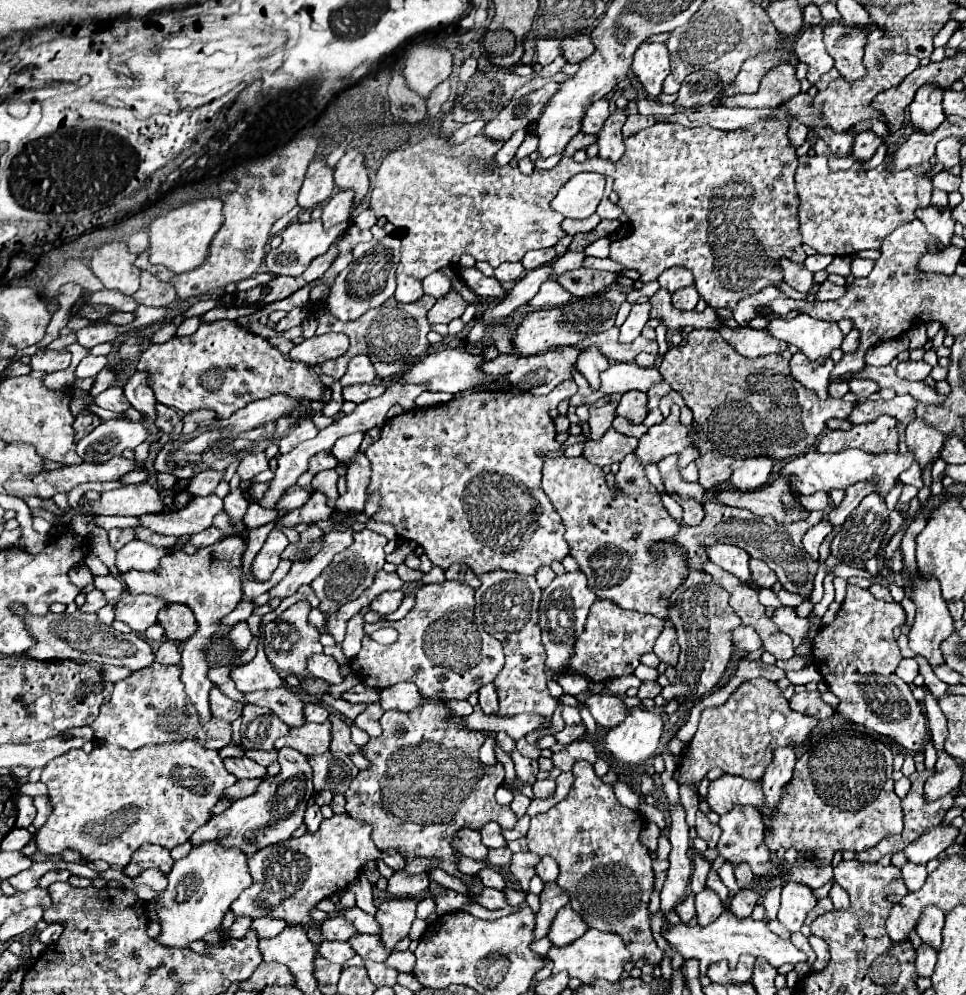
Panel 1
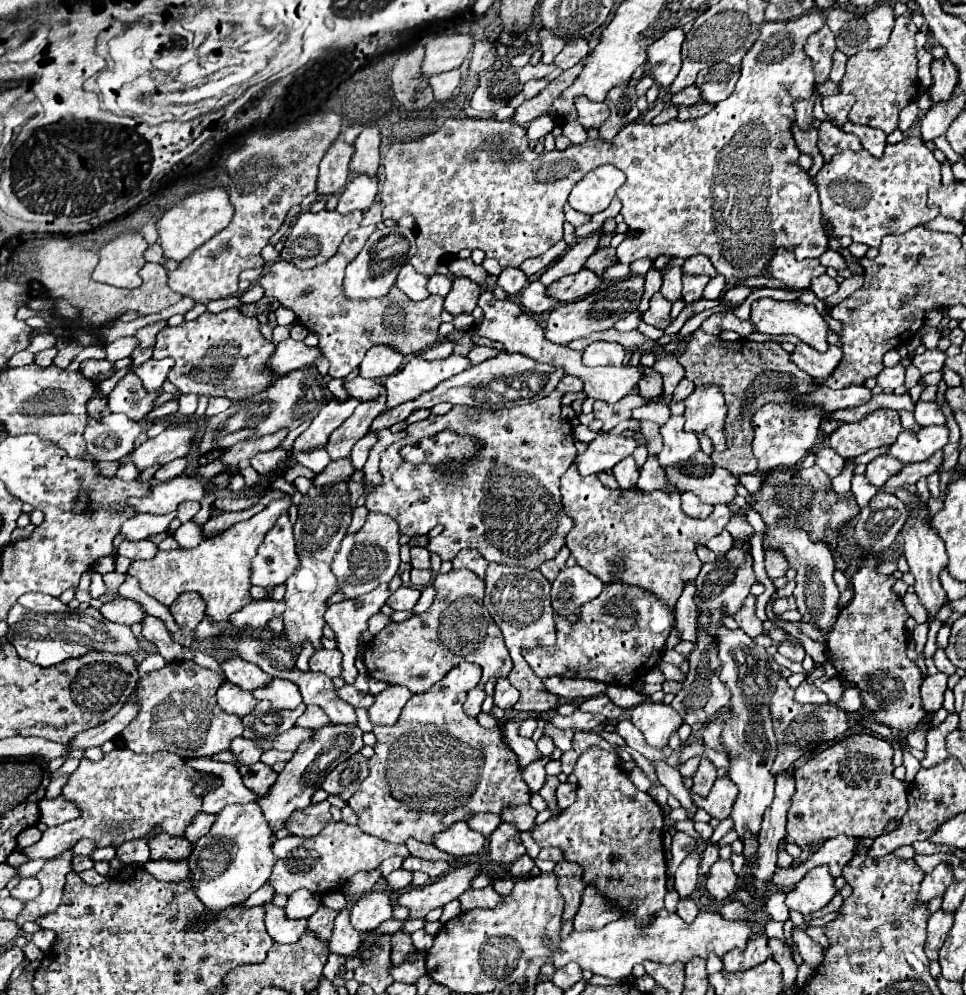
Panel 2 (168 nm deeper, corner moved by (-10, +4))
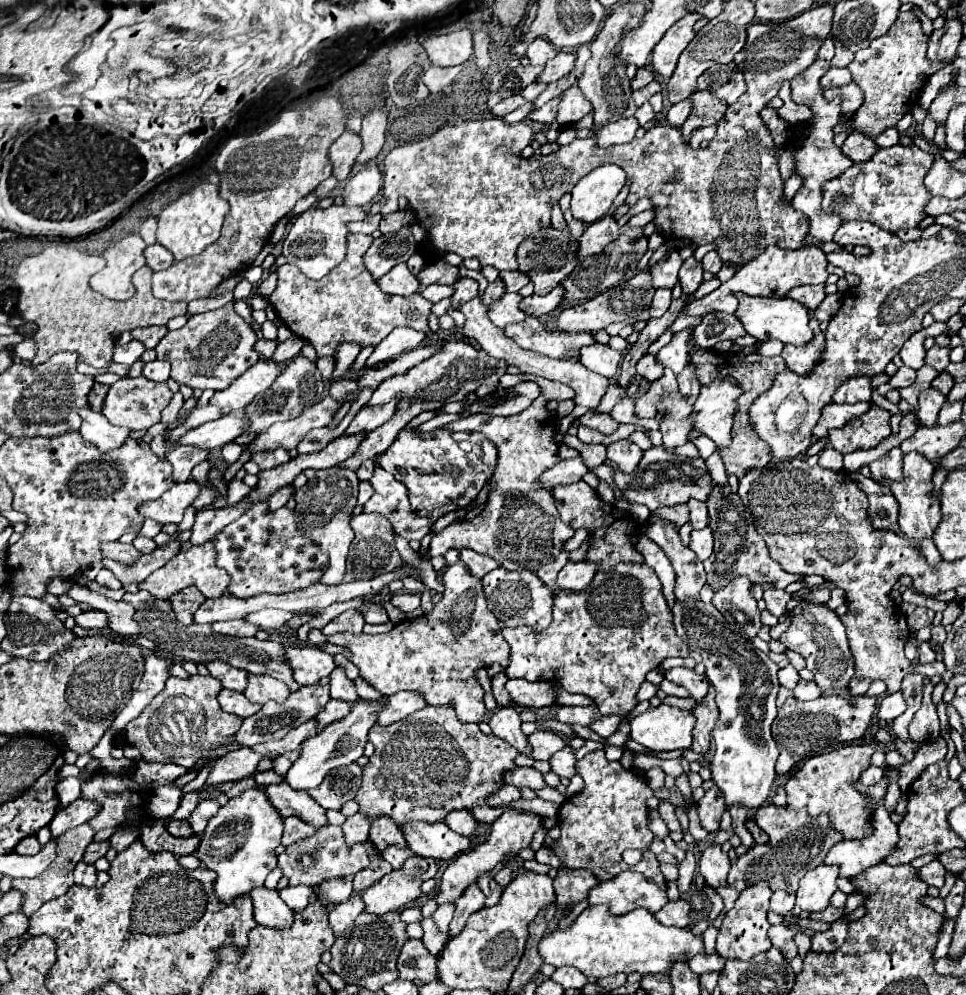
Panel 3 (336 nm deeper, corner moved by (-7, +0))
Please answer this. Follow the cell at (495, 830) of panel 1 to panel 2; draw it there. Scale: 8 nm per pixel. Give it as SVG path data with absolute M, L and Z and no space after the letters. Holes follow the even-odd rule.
M479 813L473 817L467 817L467 825L473 831L479 831L483 837L489 837L499 823L501 823L501 817L493 815L493 813Z

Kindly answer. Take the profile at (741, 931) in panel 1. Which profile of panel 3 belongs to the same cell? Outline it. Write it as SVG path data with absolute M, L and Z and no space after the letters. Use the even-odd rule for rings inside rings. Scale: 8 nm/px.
M596 905L596 907L588 907L582 915L578 915L578 919L572 923L570 929L566 931L548 931L544 935L544 939L538 945L540 955L544 957L544 963L550 963L554 967L564 967L564 965L572 965L576 969L580 969L586 977L608 977L608 975L616 975L616 973L632 973L638 971L642 975L646 973L666 973L674 963L686 963L690 961L694 955L698 953L706 953L704 947L704 937L702 935L694 935L692 929L688 927L666 927L662 925L650 911L646 909L634 909L626 915L610 915L606 905Z

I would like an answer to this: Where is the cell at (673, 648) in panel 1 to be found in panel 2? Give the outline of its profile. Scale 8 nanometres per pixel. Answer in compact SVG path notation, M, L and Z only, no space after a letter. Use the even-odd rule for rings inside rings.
M689 581L685 585L677 605L675 605L675 617L677 617L677 629L681 633L683 641L695 641L697 631L695 631L695 621L697 621L697 605L693 601L695 597L695 581Z

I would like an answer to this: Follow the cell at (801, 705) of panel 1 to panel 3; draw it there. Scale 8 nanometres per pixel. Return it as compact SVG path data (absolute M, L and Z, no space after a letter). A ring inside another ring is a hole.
M800 679L798 685L794 687L794 697L798 697L798 701L810 701L810 699L818 699L822 695L820 687L814 681L804 681Z

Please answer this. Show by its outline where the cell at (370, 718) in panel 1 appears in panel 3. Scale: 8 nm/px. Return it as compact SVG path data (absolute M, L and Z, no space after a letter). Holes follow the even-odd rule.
M398 691L386 697L386 705L378 713L378 725L392 725L422 707L426 707L426 703L422 701L422 697L418 697L418 693Z

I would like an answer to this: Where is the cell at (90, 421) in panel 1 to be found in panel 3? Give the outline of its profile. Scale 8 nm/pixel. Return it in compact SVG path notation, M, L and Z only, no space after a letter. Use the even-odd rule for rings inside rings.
M94 383L94 387L92 387L90 393L88 393L88 405L90 405L92 411L100 411L100 409L102 409L106 393L108 393L108 387L106 387L106 385Z

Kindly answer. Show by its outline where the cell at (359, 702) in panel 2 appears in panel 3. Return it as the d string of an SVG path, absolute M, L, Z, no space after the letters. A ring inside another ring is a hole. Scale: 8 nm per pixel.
M330 699L330 701L326 703L326 709L322 709L322 711L318 713L320 729L324 729L326 725L330 725L330 723L342 719L342 717L346 717L348 713L350 713L350 703L338 701L338 699Z

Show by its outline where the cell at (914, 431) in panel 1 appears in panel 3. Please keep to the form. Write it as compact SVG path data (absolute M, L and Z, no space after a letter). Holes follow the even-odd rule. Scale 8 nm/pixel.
M928 389L922 391L918 397L918 419L924 427L934 427L938 423L938 411L942 409L946 397L936 391L936 389Z

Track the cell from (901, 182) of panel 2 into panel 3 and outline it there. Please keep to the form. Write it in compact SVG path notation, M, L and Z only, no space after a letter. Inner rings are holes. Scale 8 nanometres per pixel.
M898 143L888 149L878 149L870 161L852 163L852 167L840 177L834 177L822 185L822 209L830 213L830 207L834 207L834 213L842 219L842 223L860 219L892 233L898 229L918 227L926 217L926 205L930 201L930 193L924 187L924 177L932 163L934 155L918 149L916 145L904 147Z

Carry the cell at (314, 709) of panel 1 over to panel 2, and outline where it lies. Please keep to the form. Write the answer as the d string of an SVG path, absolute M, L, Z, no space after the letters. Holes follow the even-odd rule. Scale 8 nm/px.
M309 705L305 713L297 719L297 727L303 729L317 729L329 723L329 717L325 717L325 711L321 711L317 705Z

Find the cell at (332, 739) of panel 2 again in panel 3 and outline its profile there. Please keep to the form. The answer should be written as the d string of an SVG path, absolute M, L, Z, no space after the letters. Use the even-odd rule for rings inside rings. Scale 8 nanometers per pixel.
M384 699L354 703L352 711L344 719L340 719L340 721L324 727L320 733L304 739L300 743L298 759L292 763L292 767L286 773L286 783L290 787L294 787L296 791L308 791L312 787L318 787L330 769L340 767L340 765L350 765L358 757L362 757L364 755L364 745L368 741L366 739L368 731L376 723L376 713L382 707L382 703L384 703Z

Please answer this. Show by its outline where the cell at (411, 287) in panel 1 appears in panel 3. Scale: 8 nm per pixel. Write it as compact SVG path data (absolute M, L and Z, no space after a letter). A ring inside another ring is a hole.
M406 263L402 265L396 265L390 273L386 273L386 277L382 277L378 281L378 285L382 287L384 293L390 293L390 295L402 295L402 297L410 297L414 293L420 291L420 281L418 277L408 269Z

